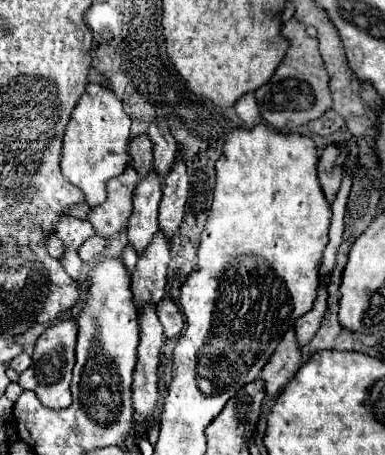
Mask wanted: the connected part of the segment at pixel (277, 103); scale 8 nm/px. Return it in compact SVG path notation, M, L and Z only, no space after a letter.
M290 19L282 27L282 35L290 41L284 61L272 75L272 79L256 89L256 101L262 119L274 129L294 129L322 117L332 107L332 93L328 87L328 71L324 67L322 55L318 51L318 39L306 35L306 25L298 19Z

